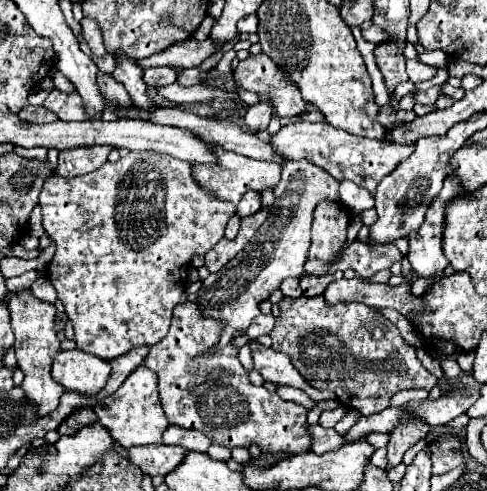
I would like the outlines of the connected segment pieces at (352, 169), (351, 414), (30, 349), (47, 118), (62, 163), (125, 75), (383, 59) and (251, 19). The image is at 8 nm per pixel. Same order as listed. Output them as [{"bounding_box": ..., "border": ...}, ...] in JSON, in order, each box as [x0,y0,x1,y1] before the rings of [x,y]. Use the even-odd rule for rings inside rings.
[{"bounding_box":[270,119,412,195],"border":[[[292,119],[280,127],[276,135],[270,137],[270,145],[284,159],[302,159],[308,157],[314,165],[326,169],[338,181],[352,181],[374,195],[378,181],[392,173],[392,169],[412,153],[412,145],[398,145],[376,141],[368,137],[356,137],[346,131],[334,129],[328,123],[304,123],[300,119]]]},{"bounding_box":[334,408,361,434],"border":[[[349,408],[349,410],[355,410],[355,411],[349,411],[346,413],[346,415],[340,420],[334,427],[337,433],[344,434],[356,421],[361,417],[361,414],[359,411],[356,411],[356,409]]]},{"bounding_box":[8,289,62,415],"border":[[[30,289],[26,291],[14,291],[10,293],[10,301],[8,301],[8,309],[10,309],[10,317],[12,317],[12,329],[16,335],[16,359],[18,359],[18,367],[24,371],[24,383],[22,389],[26,393],[26,397],[38,405],[38,413],[40,415],[48,415],[50,411],[54,411],[58,407],[58,399],[62,395],[62,385],[58,385],[52,375],[50,375],[50,363],[52,357],[60,351],[60,339],[56,335],[54,329],[54,321],[56,321],[56,307],[54,303],[46,303],[40,301],[32,295]]]},{"bounding_box":[18,105,56,123],"border":[[[34,105],[22,109],[22,111],[18,113],[18,117],[24,119],[26,123],[50,123],[50,121],[56,121],[54,113],[50,113],[50,111],[44,109],[44,107],[34,107]]]},{"bounding_box":[56,147,112,177],"border":[[[76,147],[60,151],[56,171],[60,177],[78,177],[92,173],[108,161],[110,151],[112,147]]]},{"bounding_box":[112,53,156,111],"border":[[[116,53],[114,59],[118,59],[118,65],[116,65],[116,69],[114,69],[112,75],[114,75],[116,81],[120,81],[120,83],[126,87],[126,91],[128,91],[130,97],[132,97],[132,101],[134,101],[138,107],[146,109],[146,111],[156,109],[156,107],[152,105],[152,101],[148,99],[148,95],[146,95],[146,83],[144,83],[144,79],[142,79],[144,69],[142,69],[134,59],[126,57],[124,53]]]},{"bounding_box":[374,41,408,91],"border":[[[394,41],[394,43],[382,43],[376,47],[374,55],[376,55],[376,63],[384,75],[384,81],[386,81],[386,87],[388,91],[394,91],[398,83],[406,81],[408,75],[406,75],[406,65],[404,65],[404,45],[406,41]]]},{"bounding_box":[238,13,258,33],"border":[[[252,13],[252,15],[244,17],[244,19],[240,19],[238,21],[238,31],[240,33],[256,33],[258,31],[258,15]]]}]

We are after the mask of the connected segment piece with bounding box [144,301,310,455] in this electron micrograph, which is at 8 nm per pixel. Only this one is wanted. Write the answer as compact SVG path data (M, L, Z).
M186 301L174 307L168 335L152 345L144 357L144 365L158 375L158 393L172 425L196 429L226 447L248 447L258 443L264 453L300 455L310 451L310 435L306 431L306 409L298 403L284 401L276 393L266 393L248 379L248 371L238 359L234 341L212 351L222 335L222 321L202 317L196 303Z

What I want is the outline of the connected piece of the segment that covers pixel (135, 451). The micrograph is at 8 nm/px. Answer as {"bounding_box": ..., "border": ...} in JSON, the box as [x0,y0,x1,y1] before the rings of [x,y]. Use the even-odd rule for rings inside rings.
{"bounding_box":[130,445,186,475],"border":[[[146,445],[146,447],[130,447],[130,461],[142,469],[142,473],[154,475],[168,475],[176,469],[182,459],[186,457],[186,449],[170,447],[170,445]]]}

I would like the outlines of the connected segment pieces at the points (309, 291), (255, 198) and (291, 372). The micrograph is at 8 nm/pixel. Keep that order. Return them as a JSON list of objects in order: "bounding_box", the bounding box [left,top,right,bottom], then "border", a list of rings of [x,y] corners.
[{"bounding_box":[300,275,334,295],"border":[[[324,275],[324,277],[302,277],[300,279],[300,287],[304,291],[304,295],[322,295],[326,285],[330,285],[334,281],[332,275]]]},{"bounding_box":[236,191,260,219],"border":[[[248,191],[248,193],[242,197],[242,201],[238,203],[238,211],[236,211],[236,215],[242,219],[242,217],[248,217],[248,215],[256,213],[258,209],[260,209],[260,193],[256,193],[256,191]]]},{"bounding_box":[250,343,336,403],"border":[[[250,343],[250,349],[252,349],[252,355],[254,355],[256,371],[264,377],[264,381],[270,381],[274,385],[298,387],[304,393],[308,393],[308,397],[316,403],[336,399],[334,393],[320,391],[320,389],[314,389],[312,385],[308,385],[308,381],[298,373],[298,369],[292,365],[288,355],[274,351],[274,349],[268,349],[268,347],[262,347],[260,343]]]}]

